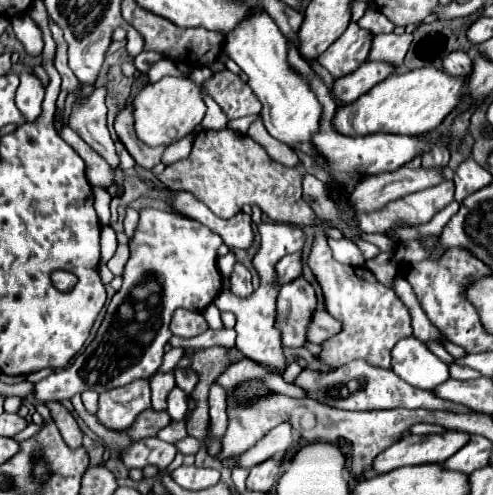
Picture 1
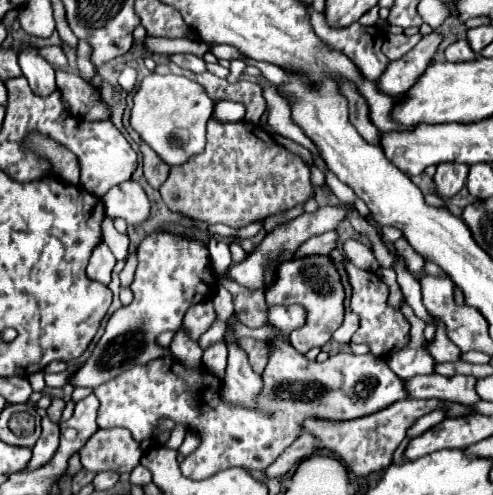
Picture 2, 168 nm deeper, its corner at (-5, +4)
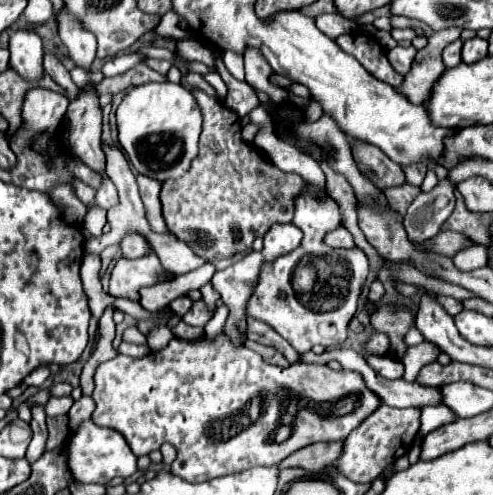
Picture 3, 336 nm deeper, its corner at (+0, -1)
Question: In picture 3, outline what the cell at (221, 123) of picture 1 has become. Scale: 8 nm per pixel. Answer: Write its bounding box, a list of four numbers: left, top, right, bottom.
[223,51,245,79]

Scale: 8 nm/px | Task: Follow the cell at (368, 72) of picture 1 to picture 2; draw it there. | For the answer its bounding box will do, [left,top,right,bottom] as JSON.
[378,32,444,98]

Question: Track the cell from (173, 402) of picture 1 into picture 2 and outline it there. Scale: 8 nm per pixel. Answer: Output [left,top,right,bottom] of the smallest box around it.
[164,424,188,450]

